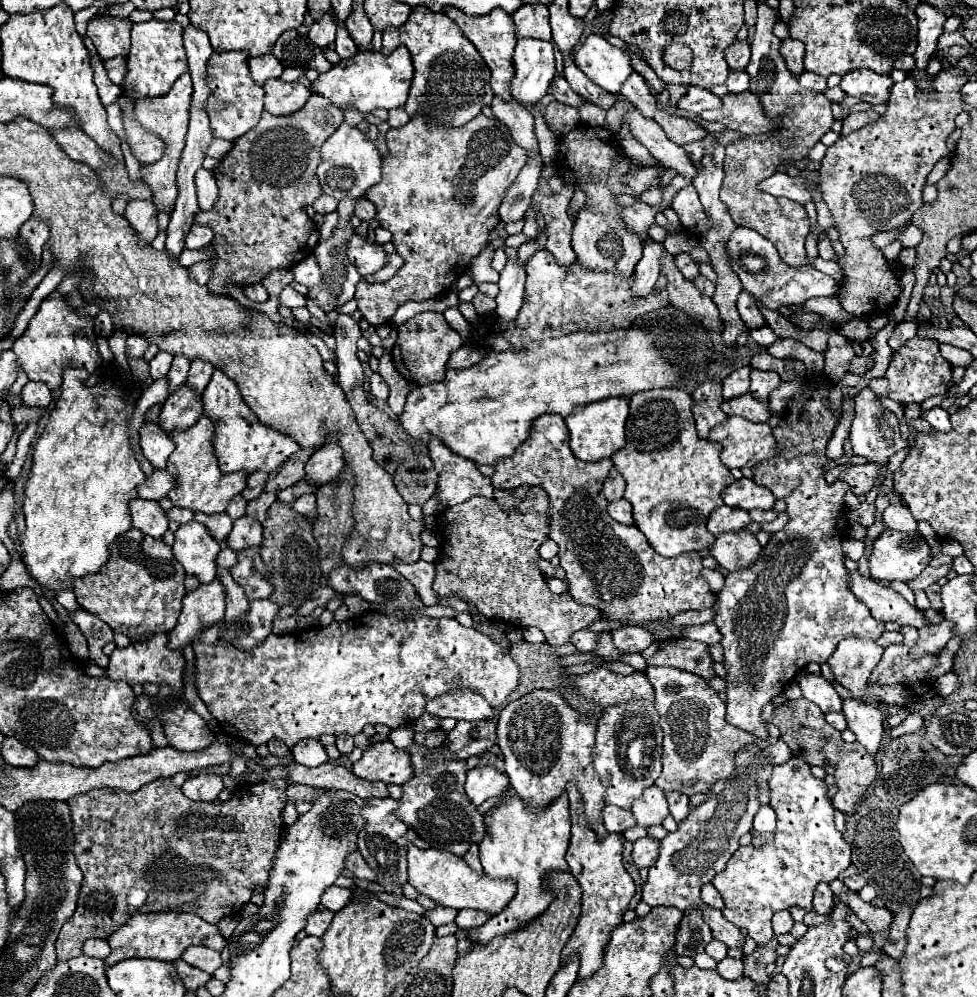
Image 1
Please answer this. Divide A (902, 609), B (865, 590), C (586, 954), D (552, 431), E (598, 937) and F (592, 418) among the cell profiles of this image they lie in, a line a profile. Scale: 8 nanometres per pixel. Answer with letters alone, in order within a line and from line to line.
A B
C E
D
F

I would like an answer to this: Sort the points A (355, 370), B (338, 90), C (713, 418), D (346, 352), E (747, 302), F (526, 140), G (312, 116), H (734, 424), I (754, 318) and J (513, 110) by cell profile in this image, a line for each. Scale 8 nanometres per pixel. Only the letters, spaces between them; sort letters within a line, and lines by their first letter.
A D
B
C
E I
F J
G
H

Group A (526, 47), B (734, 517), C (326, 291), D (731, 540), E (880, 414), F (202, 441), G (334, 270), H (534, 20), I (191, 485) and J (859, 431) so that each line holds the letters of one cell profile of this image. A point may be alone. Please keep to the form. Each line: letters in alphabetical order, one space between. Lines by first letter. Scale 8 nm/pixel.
A
B
C G
D
E J
F I
H

